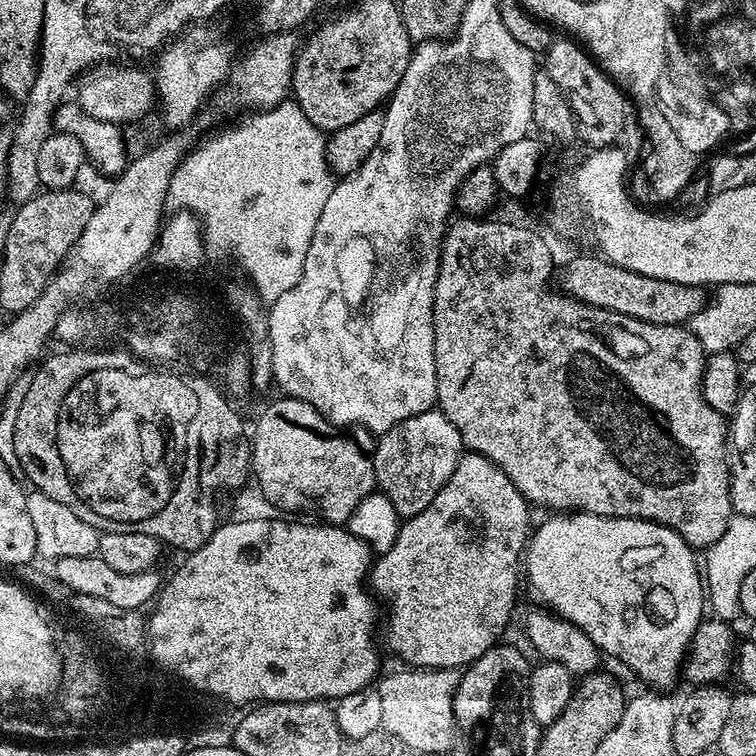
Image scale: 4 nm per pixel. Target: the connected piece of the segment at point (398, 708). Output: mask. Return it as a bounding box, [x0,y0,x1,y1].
[377,668,459,748]

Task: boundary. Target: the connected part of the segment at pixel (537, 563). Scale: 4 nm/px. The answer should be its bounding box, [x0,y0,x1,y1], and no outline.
[526,512,706,690]

